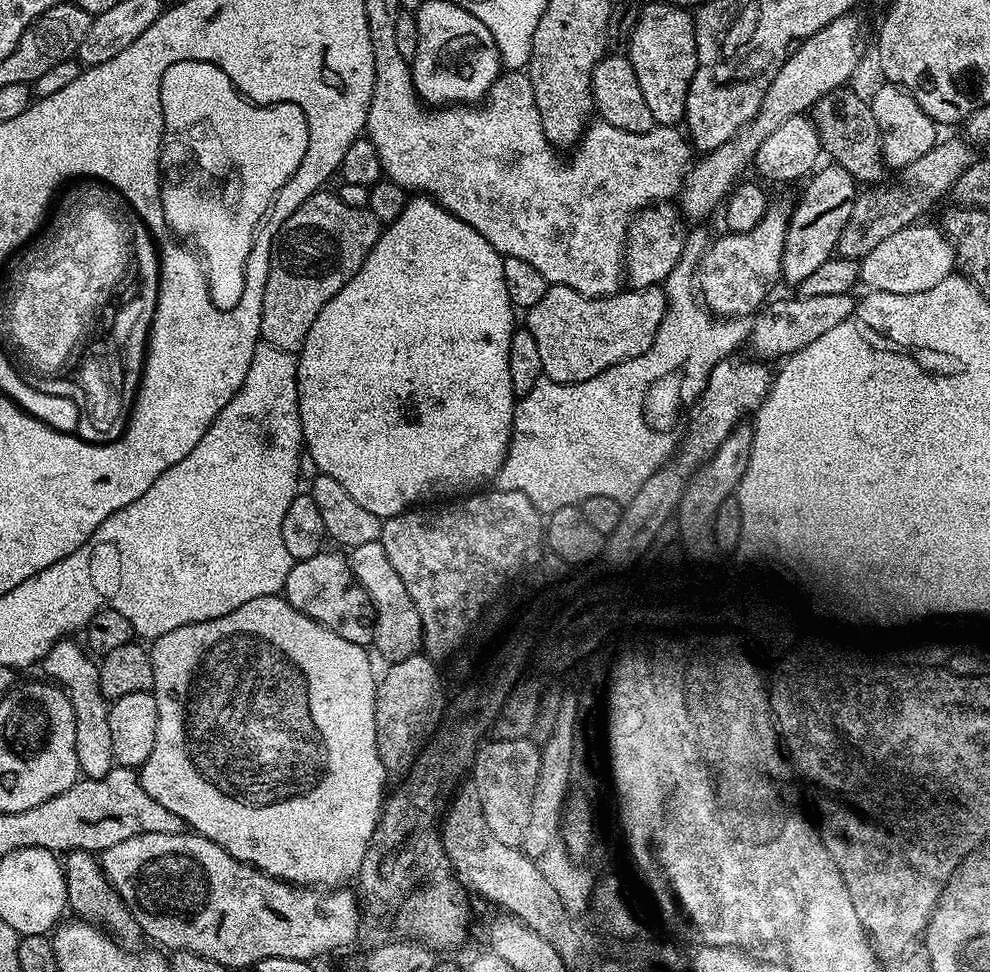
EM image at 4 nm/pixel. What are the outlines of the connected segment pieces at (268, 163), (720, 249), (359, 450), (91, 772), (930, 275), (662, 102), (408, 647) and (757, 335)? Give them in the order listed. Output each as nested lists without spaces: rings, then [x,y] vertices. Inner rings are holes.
[[[183,60],[174,62],[166,70],[166,74],[160,83],[160,97],[165,108],[172,106],[184,106],[191,120],[184,121],[181,125],[171,125],[167,133],[167,143],[163,145],[162,152],[193,152],[196,150],[200,162],[212,170],[231,168],[236,164],[240,167],[242,178],[247,184],[247,192],[250,196],[260,198],[265,194],[265,199],[272,199],[286,186],[286,182],[302,166],[302,158],[308,149],[308,123],[306,114],[293,104],[253,104],[246,96],[241,96],[230,82],[227,71],[211,64],[208,60]]]
[[[773,203],[764,211],[764,217],[749,232],[725,231],[704,252],[695,273],[698,296],[709,312],[720,318],[742,318],[755,313],[769,299],[768,291],[781,279],[780,263],[784,254],[784,239],[788,229],[789,213],[780,204]]]
[[[423,194],[413,195],[409,199],[407,206],[402,210],[399,218],[381,231],[378,242],[370,250],[370,254],[364,259],[362,266],[354,274],[354,278],[350,278],[350,282],[346,282],[346,286],[342,286],[342,290],[338,290],[338,294],[334,294],[334,298],[330,298],[330,302],[326,302],[326,306],[322,306],[318,318],[314,318],[314,326],[310,326],[310,334],[306,334],[306,342],[302,346],[302,350],[298,353],[296,381],[298,382],[298,414],[300,415],[300,425],[304,435],[303,447],[306,449],[307,455],[308,452],[312,455],[313,462],[320,467],[319,471],[323,475],[334,478],[334,482],[338,482],[338,486],[342,486],[342,490],[346,490],[346,494],[350,494],[350,498],[354,498],[354,502],[358,502],[358,506],[366,506],[366,510],[370,510],[370,514],[381,518],[397,516],[399,512],[413,507],[419,501],[416,499],[423,492],[436,492],[439,488],[468,488],[464,490],[476,490],[481,486],[487,485],[484,483],[487,480],[489,483],[495,477],[496,471],[500,469],[504,461],[504,455],[512,437],[512,416],[516,412],[516,401],[518,399],[516,393],[512,390],[510,366],[508,365],[510,338],[514,331],[512,312],[514,313],[514,305],[506,290],[504,256],[497,252],[494,246],[490,246],[490,242],[486,242],[486,238],[482,238],[482,234],[478,234],[478,230],[474,230],[469,224],[462,222],[454,213],[448,212],[440,204],[436,203],[431,196]]]
[[[62,638],[47,652],[42,661],[42,669],[50,674],[68,693],[75,711],[75,756],[81,773],[91,780],[104,777],[114,766],[113,747],[110,741],[108,702],[100,690],[99,665],[95,659],[77,642]]]
[[[915,222],[906,229],[898,230],[882,242],[869,247],[860,260],[860,280],[869,287],[885,291],[911,291],[953,275],[957,267],[955,243],[943,236],[932,224]]]
[[[648,4],[645,8],[641,7],[636,29],[628,37],[626,47],[626,55],[634,66],[638,86],[642,86],[642,98],[646,98],[646,106],[650,106],[653,121],[660,126],[679,125],[685,119],[686,98],[696,73],[696,25],[693,13],[683,12],[672,4]]]
[[[379,540],[362,542],[362,546],[351,549],[348,564],[352,568],[352,575],[368,595],[374,616],[376,612],[377,653],[381,657],[390,654],[390,662],[413,655],[421,647],[424,638],[422,620],[410,594],[406,594],[406,586],[402,586],[402,578],[398,578],[394,566],[390,566],[390,558],[386,558],[386,550]]]
[[[851,293],[808,295],[793,294],[790,298],[771,299],[754,315],[748,328],[748,343],[757,355],[789,355],[797,349],[820,337],[830,326],[844,321],[855,308],[856,300]]]

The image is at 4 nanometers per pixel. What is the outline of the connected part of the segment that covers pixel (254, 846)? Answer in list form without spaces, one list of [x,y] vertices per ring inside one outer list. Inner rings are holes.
[[[280,594],[254,598],[250,602],[238,606],[238,610],[234,610],[230,614],[207,620],[206,622],[194,622],[186,626],[178,626],[178,630],[170,630],[170,634],[162,634],[157,640],[151,641],[152,686],[150,691],[156,698],[156,706],[158,708],[158,734],[154,738],[154,750],[150,750],[150,758],[138,772],[140,785],[146,790],[146,794],[150,794],[150,798],[154,798],[154,802],[166,806],[166,810],[170,810],[170,814],[177,816],[195,835],[204,836],[210,842],[225,848],[241,864],[251,864],[259,872],[265,872],[267,876],[275,876],[281,882],[297,886],[338,886],[343,882],[348,882],[348,879],[351,881],[360,868],[366,864],[368,844],[371,842],[382,809],[382,796],[380,798],[380,772],[382,773],[382,765],[375,753],[375,737],[370,735],[373,731],[373,708],[376,705],[377,681],[374,679],[374,676],[372,680],[372,664],[368,661],[367,654],[358,645],[359,643],[356,640],[347,640],[337,636],[336,633],[330,631],[326,626],[314,622],[306,614],[302,614],[297,608],[290,606],[283,595]]]

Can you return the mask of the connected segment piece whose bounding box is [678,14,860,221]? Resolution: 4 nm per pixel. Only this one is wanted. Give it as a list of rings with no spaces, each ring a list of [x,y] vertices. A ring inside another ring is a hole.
[[[852,14],[839,16],[834,18],[834,22],[822,26],[822,30],[818,30],[813,36],[805,36],[797,52],[789,55],[778,74],[774,74],[774,82],[768,84],[768,90],[760,99],[759,107],[751,119],[741,126],[731,139],[704,154],[697,162],[696,169],[694,164],[687,173],[678,196],[681,208],[679,211],[689,221],[700,220],[715,210],[716,203],[720,199],[721,203],[737,183],[736,175],[747,164],[749,167],[755,161],[758,146],[782,122],[786,122],[786,118],[805,113],[820,96],[832,92],[835,88],[843,88],[849,83],[848,79],[860,60],[860,24],[854,17]]]

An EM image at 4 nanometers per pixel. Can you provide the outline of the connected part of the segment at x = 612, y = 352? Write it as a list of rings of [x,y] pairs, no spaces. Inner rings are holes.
[[[549,284],[546,294],[542,294],[542,298],[538,298],[538,302],[534,302],[532,308],[527,309],[526,326],[530,334],[534,334],[534,343],[538,346],[538,355],[542,358],[544,367],[543,375],[559,384],[580,384],[620,360],[627,360],[639,352],[645,352],[656,337],[665,307],[666,293],[660,286],[621,290],[606,296],[587,296],[570,286]]]

